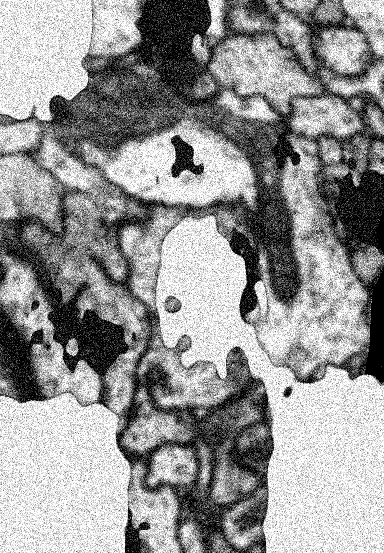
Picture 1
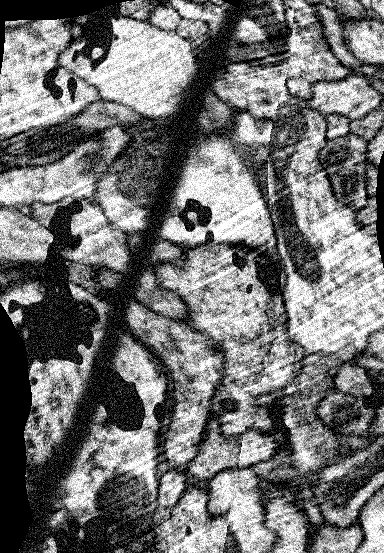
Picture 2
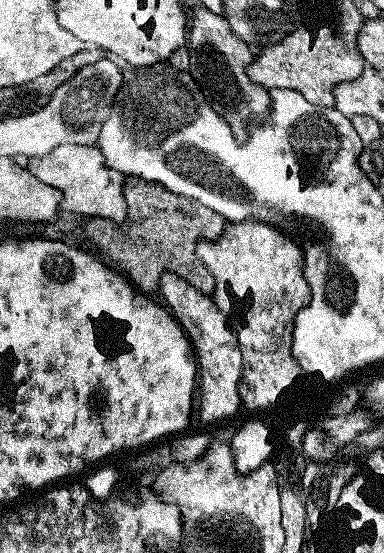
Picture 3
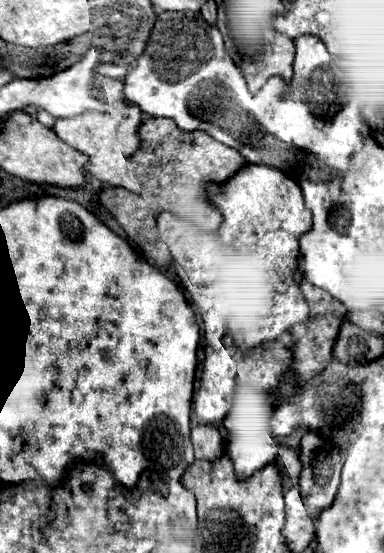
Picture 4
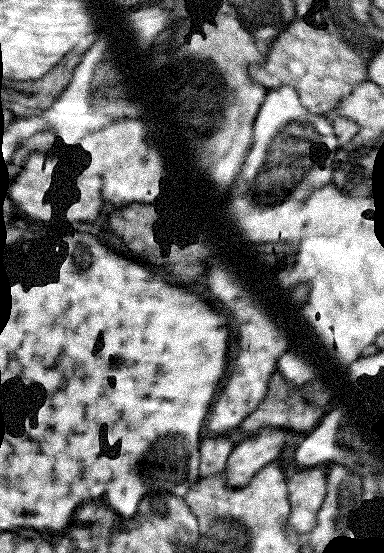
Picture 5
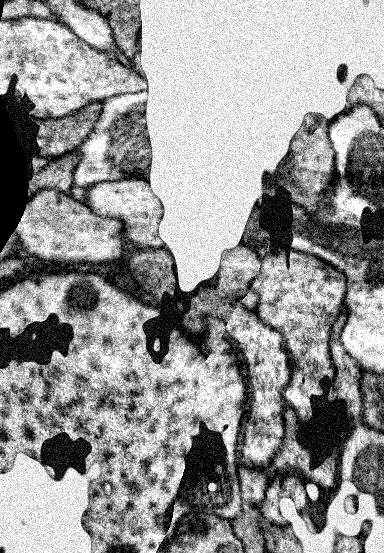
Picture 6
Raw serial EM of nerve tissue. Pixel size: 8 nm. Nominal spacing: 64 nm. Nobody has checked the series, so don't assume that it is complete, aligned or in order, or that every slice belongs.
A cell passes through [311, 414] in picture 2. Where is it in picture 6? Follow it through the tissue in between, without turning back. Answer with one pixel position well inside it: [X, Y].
[348, 371]

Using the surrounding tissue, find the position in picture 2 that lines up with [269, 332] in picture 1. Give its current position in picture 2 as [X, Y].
[304, 308]

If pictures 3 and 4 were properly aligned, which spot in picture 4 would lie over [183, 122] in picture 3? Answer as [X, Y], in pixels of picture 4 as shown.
[205, 65]

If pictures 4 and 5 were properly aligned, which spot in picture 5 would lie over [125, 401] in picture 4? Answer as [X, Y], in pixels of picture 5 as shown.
[123, 430]

